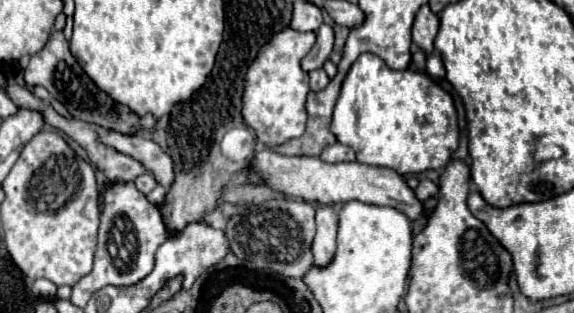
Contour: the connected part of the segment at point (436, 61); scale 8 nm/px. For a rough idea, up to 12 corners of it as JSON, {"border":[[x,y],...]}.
{"border":[[439,51],[425,59],[425,69],[431,77],[443,79],[445,67]]}

